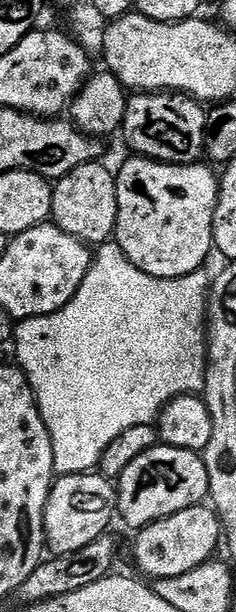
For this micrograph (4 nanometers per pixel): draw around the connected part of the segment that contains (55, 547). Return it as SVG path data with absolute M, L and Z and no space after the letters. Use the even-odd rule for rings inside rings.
M79 472L73 476L60 476L53 483L44 507L44 543L49 553L61 556L74 554L82 546L90 546L109 531L118 516L116 485L107 476L92 472Z

